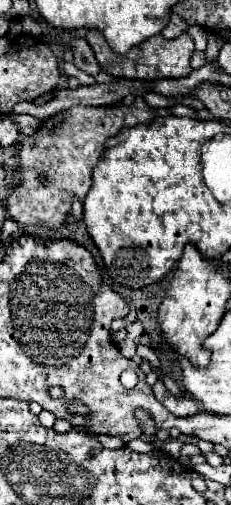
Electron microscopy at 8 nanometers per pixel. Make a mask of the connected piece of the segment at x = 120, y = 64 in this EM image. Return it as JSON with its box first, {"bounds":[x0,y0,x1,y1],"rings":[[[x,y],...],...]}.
{"bounds":[87,28,195,82],"rings":[[[95,28],[87,32],[87,42],[91,44],[95,58],[97,58],[103,72],[109,72],[111,76],[121,76],[121,78],[129,78],[129,80],[145,80],[145,82],[153,82],[153,80],[161,80],[161,78],[183,78],[183,76],[187,76],[191,72],[189,60],[191,60],[191,54],[195,50],[189,34],[181,34],[173,40],[167,40],[161,34],[157,34],[157,36],[143,40],[141,44],[137,44],[127,54],[113,52],[107,46],[107,40],[103,38],[103,34]]]}

